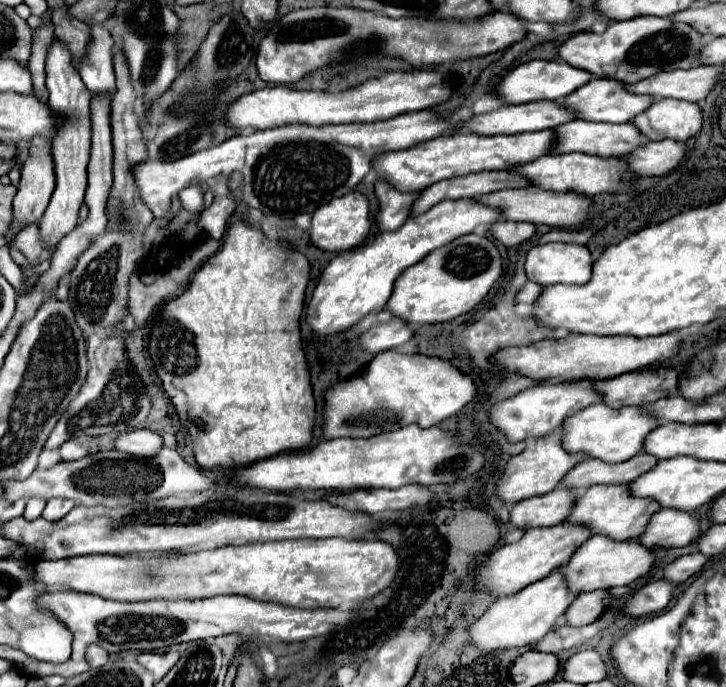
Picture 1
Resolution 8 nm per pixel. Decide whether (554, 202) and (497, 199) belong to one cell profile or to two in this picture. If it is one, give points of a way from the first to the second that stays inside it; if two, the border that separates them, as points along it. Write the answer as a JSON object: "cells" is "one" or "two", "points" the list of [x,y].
{"cells":"one","points":[[525,199]]}

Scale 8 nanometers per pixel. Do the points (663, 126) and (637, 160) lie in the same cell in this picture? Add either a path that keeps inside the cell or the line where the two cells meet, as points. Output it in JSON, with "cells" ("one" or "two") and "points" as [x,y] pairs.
{"cells":"two","points":[[647,140],[650,140],[651,142],[662,142],[664,139],[671,139],[675,142],[685,142]]}

